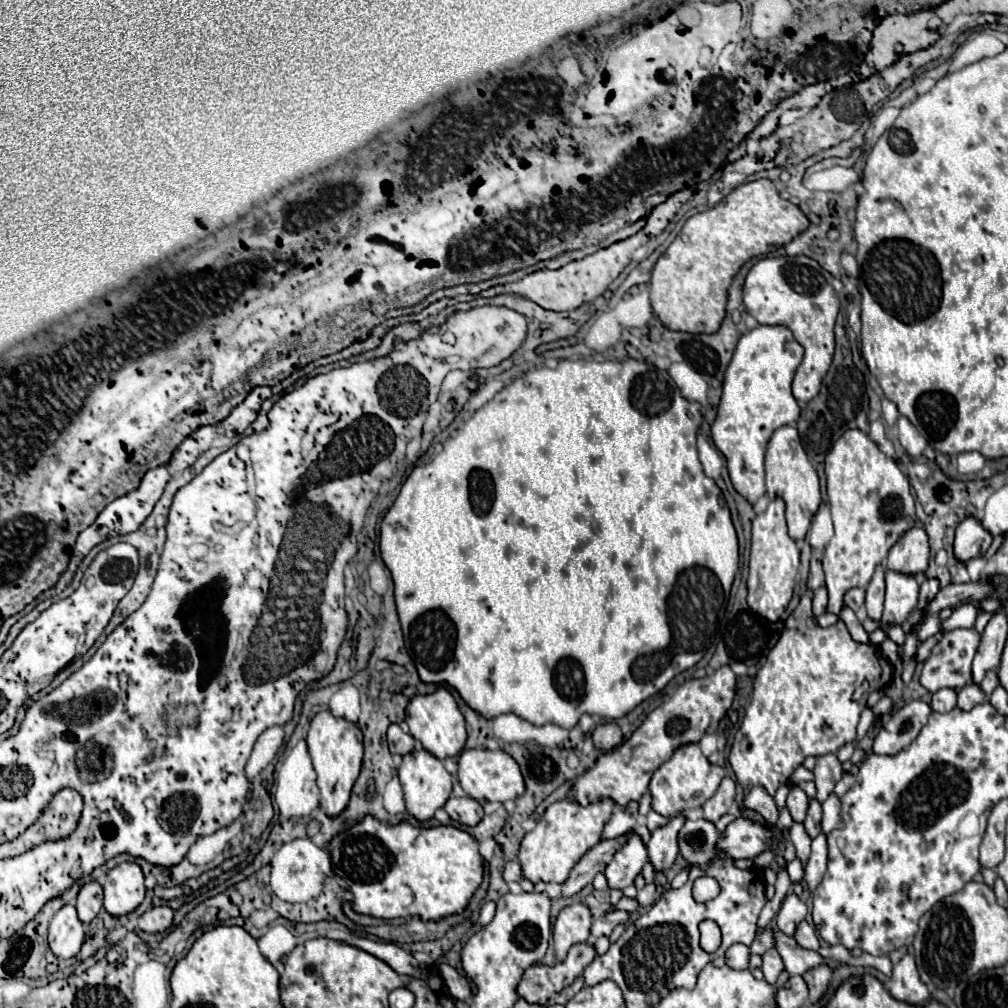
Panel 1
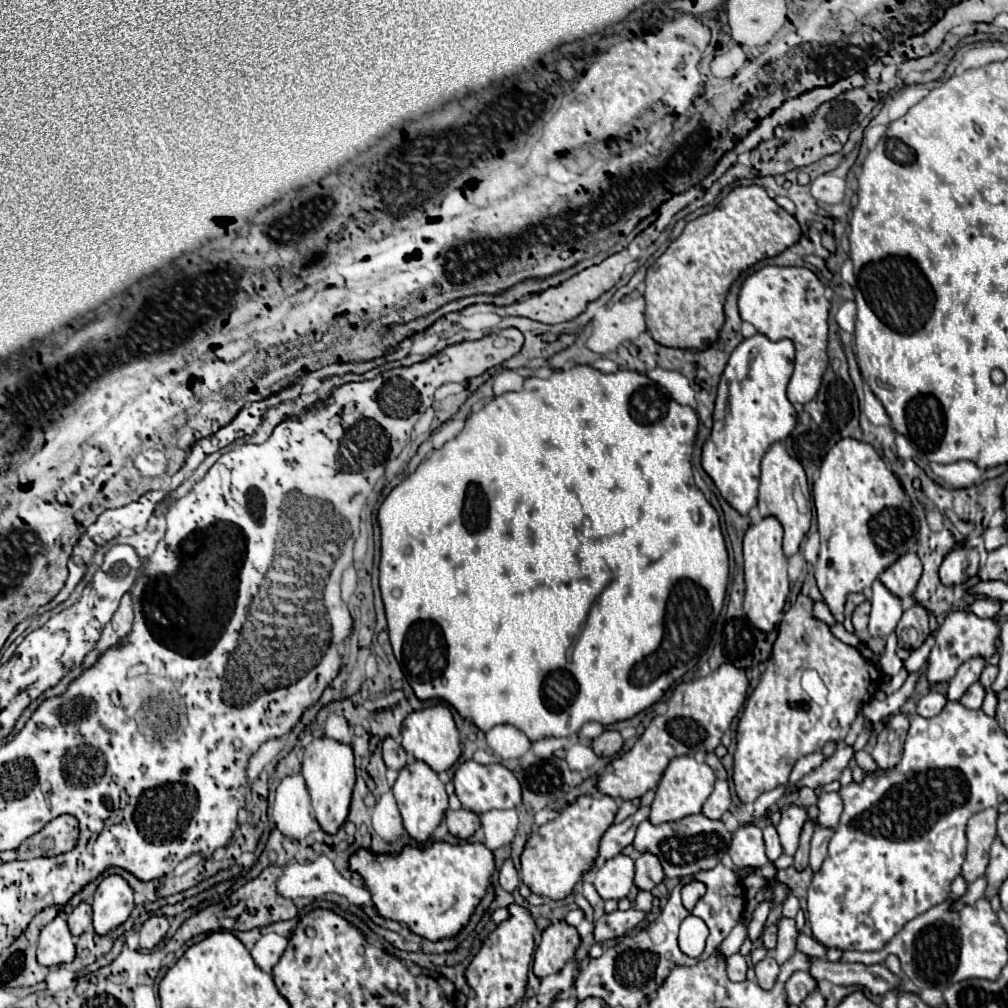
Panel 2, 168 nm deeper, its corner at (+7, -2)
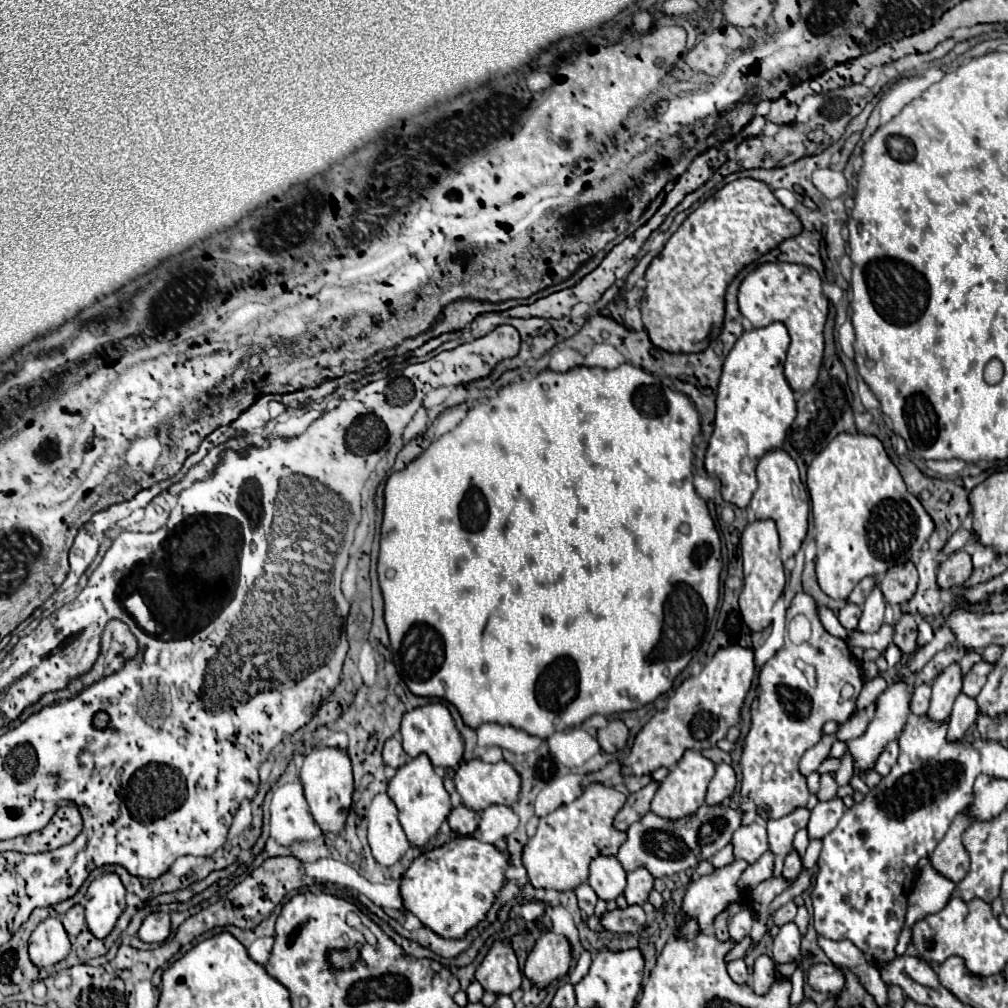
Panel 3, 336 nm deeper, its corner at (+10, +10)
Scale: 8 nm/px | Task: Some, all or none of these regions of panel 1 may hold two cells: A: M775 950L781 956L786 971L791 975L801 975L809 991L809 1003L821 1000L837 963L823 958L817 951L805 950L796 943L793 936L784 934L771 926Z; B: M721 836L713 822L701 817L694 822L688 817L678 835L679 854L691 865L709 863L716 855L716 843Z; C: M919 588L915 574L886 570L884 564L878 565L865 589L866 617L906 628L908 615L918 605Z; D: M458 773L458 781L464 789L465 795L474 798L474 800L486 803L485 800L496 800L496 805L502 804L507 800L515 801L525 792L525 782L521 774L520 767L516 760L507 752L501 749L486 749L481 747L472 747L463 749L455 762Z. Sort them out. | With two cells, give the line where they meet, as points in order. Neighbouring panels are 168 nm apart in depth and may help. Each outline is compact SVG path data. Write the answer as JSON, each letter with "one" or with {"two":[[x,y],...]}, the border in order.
{"A":{"two":[[832,969],[825,963],[820,963],[807,969],[801,975]]},"B":"one","C":{"two":[[886,570],[884,574],[885,596],[881,619]]},"D":"one"}

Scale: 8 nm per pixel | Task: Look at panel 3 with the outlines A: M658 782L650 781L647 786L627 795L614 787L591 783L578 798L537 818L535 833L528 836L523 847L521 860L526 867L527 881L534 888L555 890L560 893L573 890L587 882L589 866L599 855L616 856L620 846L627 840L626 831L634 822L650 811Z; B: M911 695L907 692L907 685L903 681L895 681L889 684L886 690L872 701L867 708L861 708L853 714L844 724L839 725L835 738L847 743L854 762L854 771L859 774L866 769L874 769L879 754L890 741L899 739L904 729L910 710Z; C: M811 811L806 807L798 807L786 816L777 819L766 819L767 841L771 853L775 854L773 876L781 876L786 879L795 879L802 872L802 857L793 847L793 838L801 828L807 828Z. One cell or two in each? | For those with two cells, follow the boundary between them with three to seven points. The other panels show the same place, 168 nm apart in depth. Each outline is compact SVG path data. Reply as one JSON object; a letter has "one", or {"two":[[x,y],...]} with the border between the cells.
{"A":{"two":[[627,795],[625,802],[612,820],[612,824],[624,832]]},"B":{"two":[[875,700],[873,717],[865,730],[847,743]]},"C":{"two":[[794,849],[785,856],[781,874]]}}

